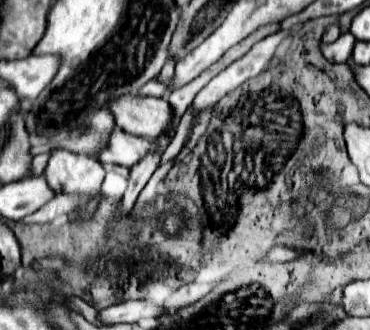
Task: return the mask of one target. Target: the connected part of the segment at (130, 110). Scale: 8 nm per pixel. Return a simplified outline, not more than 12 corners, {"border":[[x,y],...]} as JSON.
{"border":[[130,96],[110,108],[128,134],[156,140],[172,132],[164,98]]}

